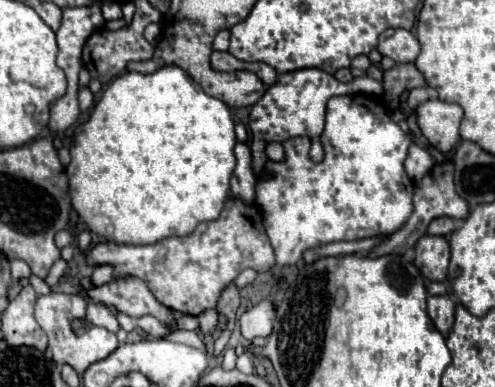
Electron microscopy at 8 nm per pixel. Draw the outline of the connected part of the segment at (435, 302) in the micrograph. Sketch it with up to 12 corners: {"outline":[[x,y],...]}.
{"outline":[[428,296],[428,316],[442,336],[454,324],[454,302]]}

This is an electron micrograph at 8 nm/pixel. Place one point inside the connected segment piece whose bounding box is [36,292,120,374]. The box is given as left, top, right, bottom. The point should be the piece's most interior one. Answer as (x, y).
(54, 311)

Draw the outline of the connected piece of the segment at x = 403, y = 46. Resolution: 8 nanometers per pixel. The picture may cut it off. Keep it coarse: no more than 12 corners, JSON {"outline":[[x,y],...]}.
{"outline":[[388,28],[378,50],[394,62],[414,62],[420,44],[410,30]]}

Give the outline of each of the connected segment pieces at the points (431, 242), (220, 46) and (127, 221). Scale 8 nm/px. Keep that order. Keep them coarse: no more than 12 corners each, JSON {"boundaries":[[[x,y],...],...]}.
{"boundaries":[[[422,236],[414,264],[428,280],[446,280],[450,248],[444,236]],[[220,30],[212,43],[213,50],[228,50],[230,30]],[[124,72],[70,148],[72,208],[116,244],[216,220],[228,106]]]}

